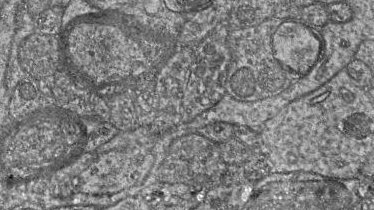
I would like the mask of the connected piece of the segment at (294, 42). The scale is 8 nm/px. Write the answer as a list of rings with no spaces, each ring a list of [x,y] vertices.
[[[295,18],[283,22],[272,36],[275,58],[291,70],[307,74],[316,64],[321,42],[305,25],[305,20]]]

